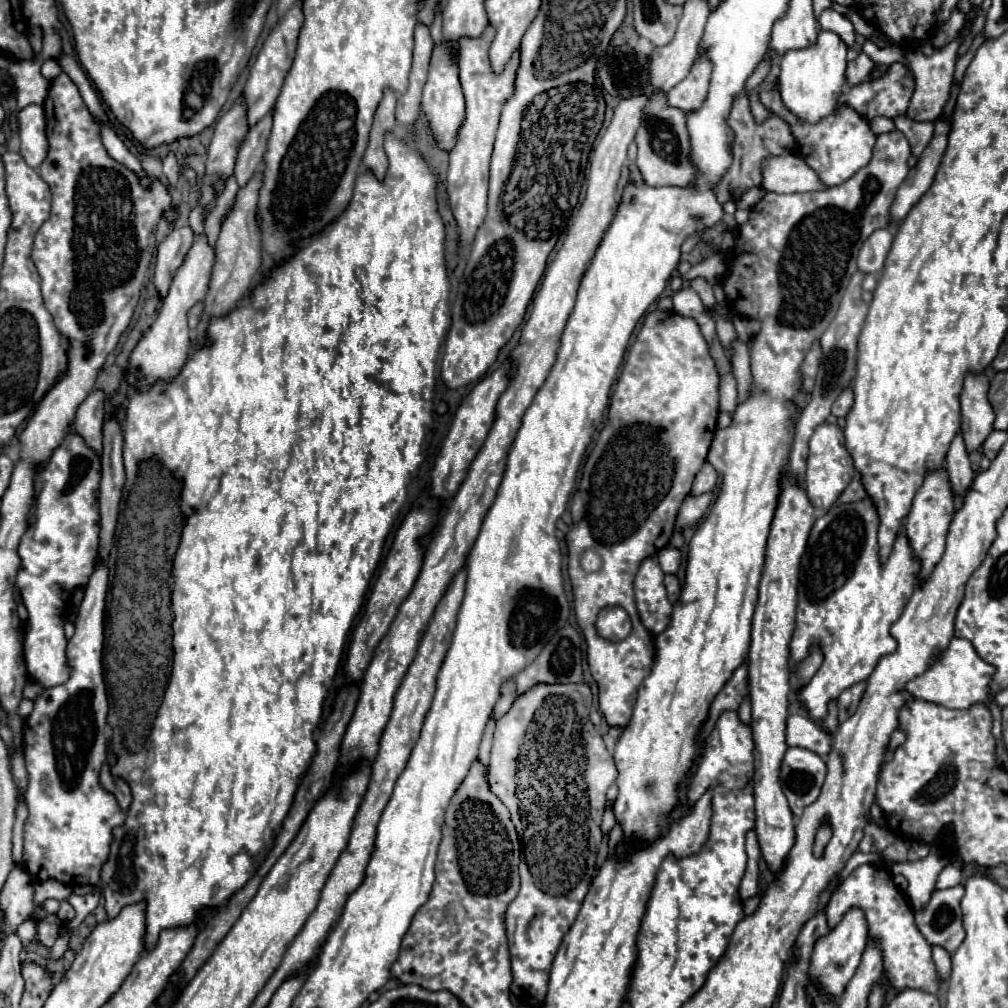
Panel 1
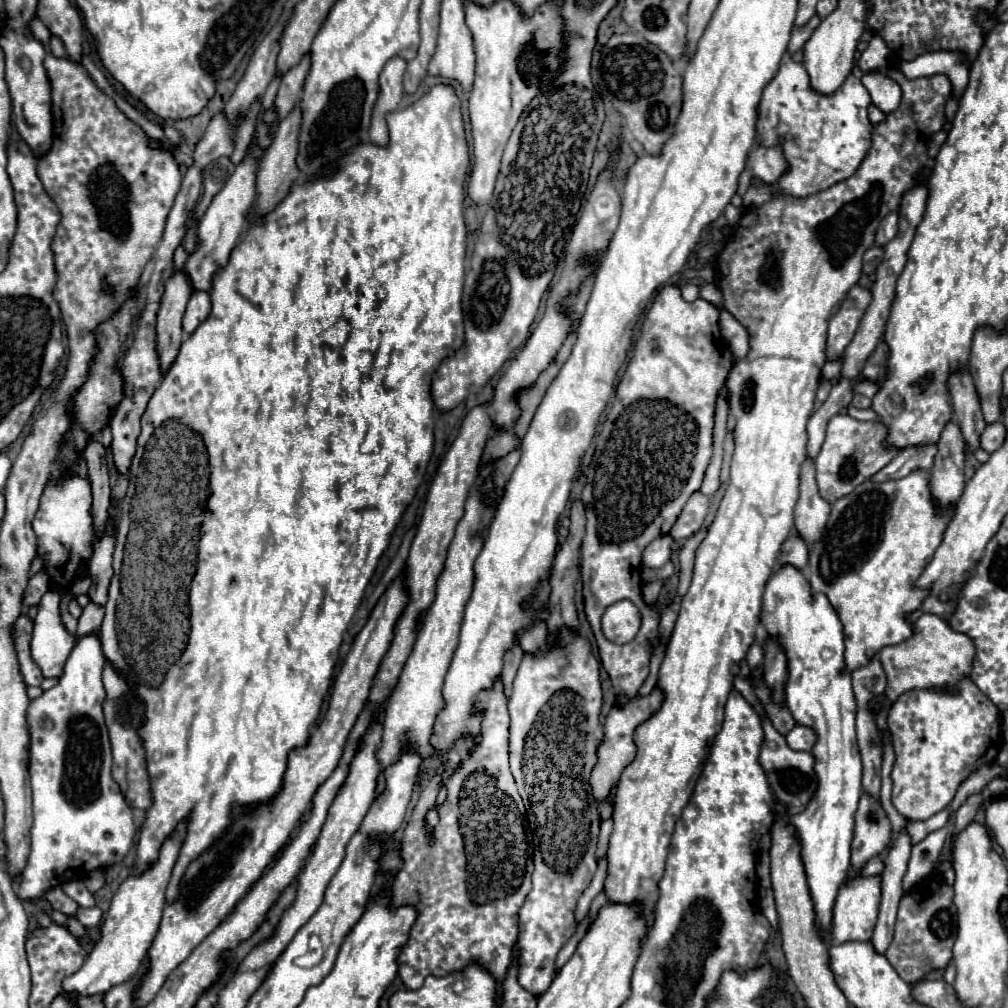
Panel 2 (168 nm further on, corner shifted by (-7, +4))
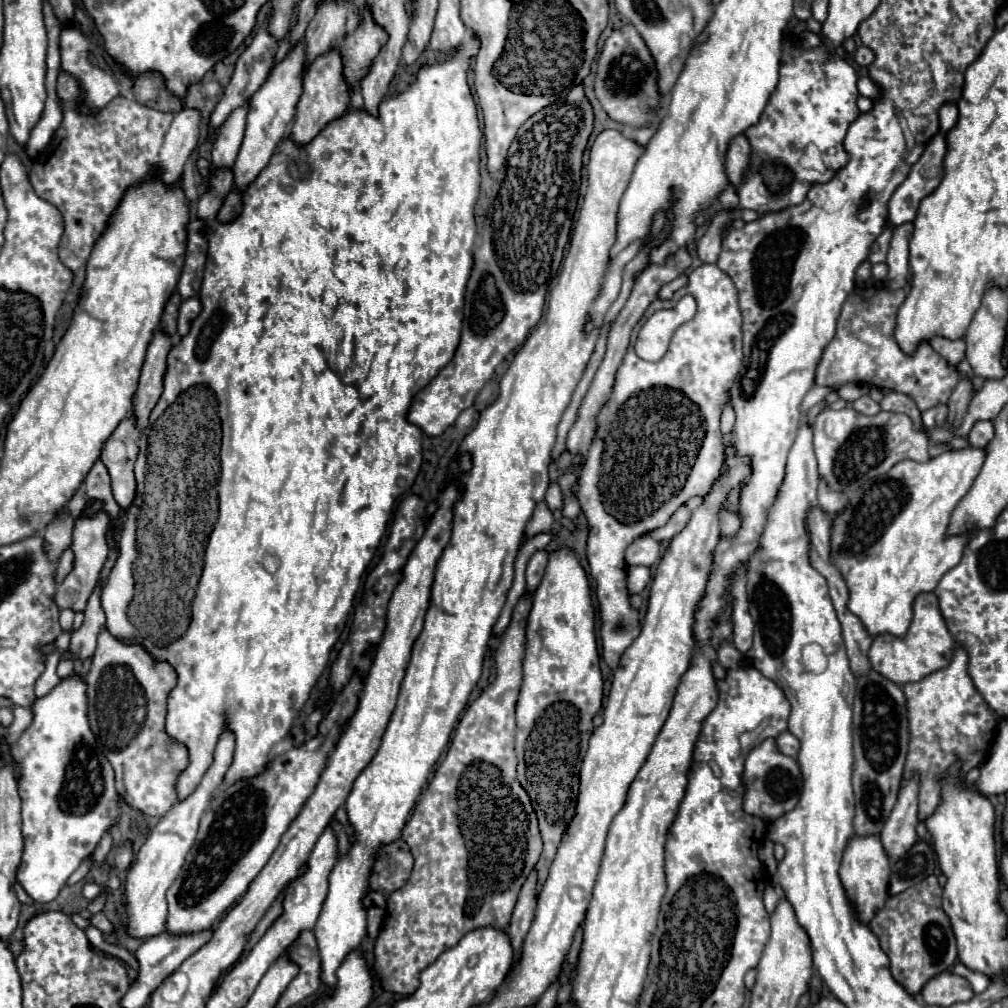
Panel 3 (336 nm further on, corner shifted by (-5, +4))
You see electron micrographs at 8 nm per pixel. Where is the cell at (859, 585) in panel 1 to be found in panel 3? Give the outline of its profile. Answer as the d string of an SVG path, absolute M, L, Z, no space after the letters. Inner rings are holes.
M961 448L947 450L927 462L919 464L915 460L903 460L895 464L887 474L879 476L879 482L871 484L867 490L861 490L851 496L847 510L835 518L831 524L831 554L835 566L841 570L849 586L849 604L847 608L861 618L871 636L877 634L895 634L905 636L911 618L913 618L913 600L921 592L933 592L939 578L951 570L967 542L971 532L947 534L951 512L959 500L967 494L973 480L977 478L985 460L985 448Z

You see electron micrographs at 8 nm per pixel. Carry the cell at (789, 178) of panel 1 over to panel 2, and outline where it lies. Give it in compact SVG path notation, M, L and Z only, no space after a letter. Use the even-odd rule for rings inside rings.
M775 144L775 146L757 146L755 150L751 150L751 158L747 160L747 168L739 178L739 196L745 196L747 188L749 188L749 180L751 176L761 178L765 184L775 184L785 172L787 172L787 160L783 156L783 146Z

